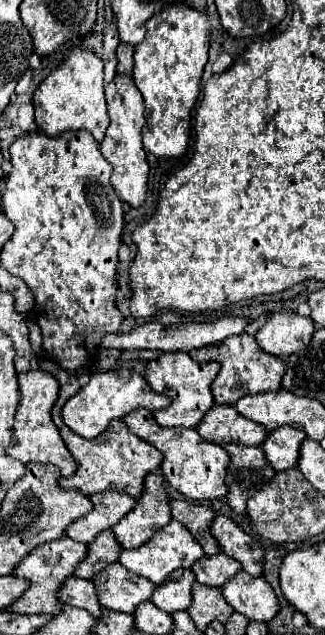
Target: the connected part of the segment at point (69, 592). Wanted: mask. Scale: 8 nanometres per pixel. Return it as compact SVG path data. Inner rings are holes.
M77 576L67 578L61 584L61 588L57 590L57 598L61 598L61 602L65 602L65 604L87 610L93 618L101 616L101 606L97 602L97 592L93 590L91 580L81 580Z

